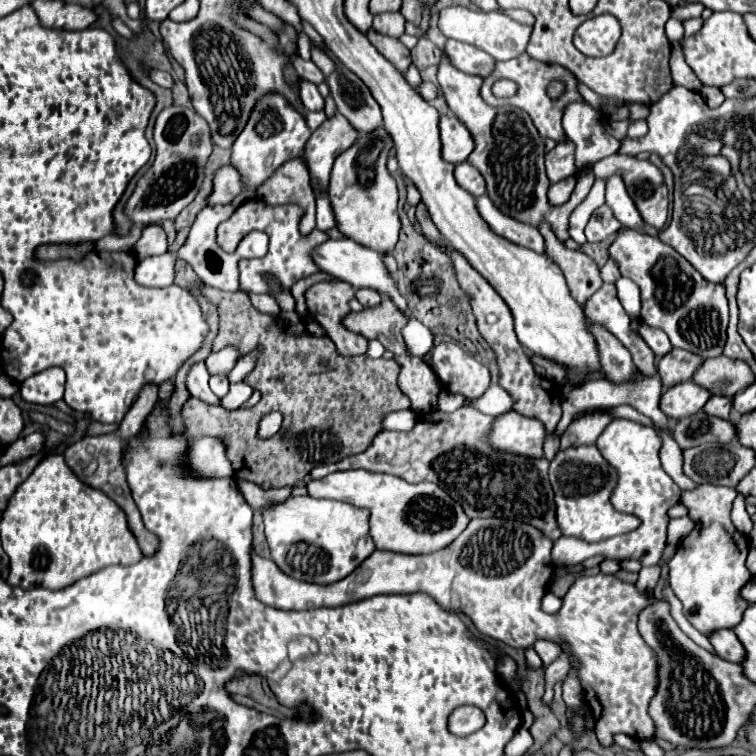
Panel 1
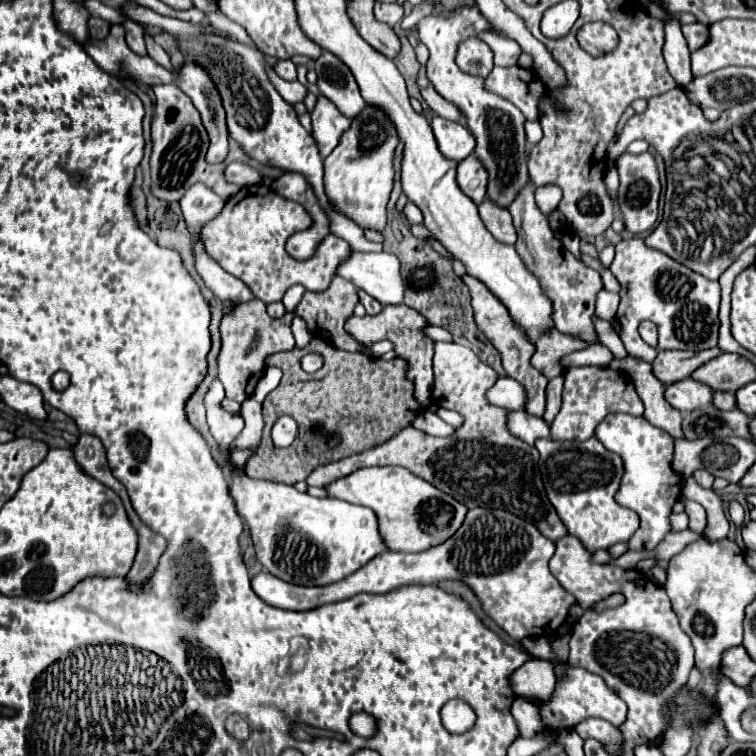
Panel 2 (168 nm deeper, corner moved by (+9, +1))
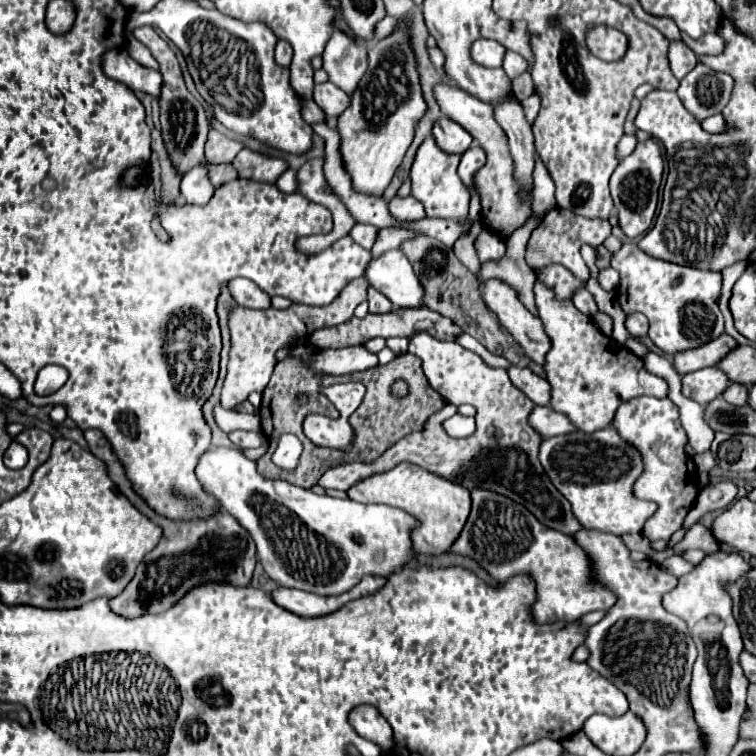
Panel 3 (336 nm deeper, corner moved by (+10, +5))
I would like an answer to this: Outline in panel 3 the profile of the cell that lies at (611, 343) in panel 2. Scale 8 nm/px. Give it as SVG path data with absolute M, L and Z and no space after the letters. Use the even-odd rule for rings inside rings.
M586 289L586 291L582 291L582 293L578 293L574 299L574 307L578 309L578 311L582 311L584 315L588 315L588 317L594 317L596 313L598 313L598 305L596 305L596 301L594 301L594 295Z

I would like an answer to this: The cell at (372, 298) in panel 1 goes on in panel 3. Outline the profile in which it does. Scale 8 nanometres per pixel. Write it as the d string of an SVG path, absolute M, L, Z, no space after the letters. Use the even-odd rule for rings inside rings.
M368 287L368 311L370 313L388 313L390 309L392 309L392 303L382 293Z

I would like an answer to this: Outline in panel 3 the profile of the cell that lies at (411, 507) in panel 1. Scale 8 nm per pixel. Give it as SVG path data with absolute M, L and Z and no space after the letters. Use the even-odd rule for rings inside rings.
M400 463L390 471L376 473L364 481L358 481L346 493L352 501L384 503L412 515L418 521L418 527L414 527L410 533L416 553L436 555L446 551L450 543L454 543L454 539L460 535L470 513L470 493L466 493L464 487L458 487L456 483L432 475L412 463Z

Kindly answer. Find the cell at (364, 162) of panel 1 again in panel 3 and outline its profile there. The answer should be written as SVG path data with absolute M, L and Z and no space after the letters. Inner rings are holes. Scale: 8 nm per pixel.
M394 29L392 35L380 39L380 43L370 45L368 51L368 71L358 85L358 91L350 97L352 105L338 117L338 133L340 133L340 155L346 173L352 177L352 189L356 193L380 197L392 181L394 171L402 163L406 149L414 139L414 127L418 119L426 113L426 103L422 99L418 71L414 67L414 55L408 45L406 29Z

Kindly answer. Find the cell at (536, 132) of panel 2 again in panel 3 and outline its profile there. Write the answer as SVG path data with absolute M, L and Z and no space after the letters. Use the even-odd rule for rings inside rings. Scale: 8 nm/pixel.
M532 94L530 97L521 101L521 104L524 109L526 119L530 124L533 124L540 109L540 98L538 95Z

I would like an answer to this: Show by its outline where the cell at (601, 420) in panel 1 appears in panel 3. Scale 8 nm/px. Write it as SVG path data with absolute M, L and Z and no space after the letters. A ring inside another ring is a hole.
M536 281L534 293L538 297L538 313L544 329L552 341L552 349L546 355L548 383L552 385L552 409L564 413L570 423L584 433L598 431L612 423L614 411L620 403L652 395L666 397L668 385L664 379L650 375L644 369L644 361L630 353L624 345L616 343L612 337L602 335L588 315L582 315L572 303L562 303L554 299L554 293Z

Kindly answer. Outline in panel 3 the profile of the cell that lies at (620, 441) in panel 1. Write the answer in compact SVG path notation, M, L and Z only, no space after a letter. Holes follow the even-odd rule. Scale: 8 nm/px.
M636 397L618 407L612 427L642 455L644 471L634 483L634 497L658 505L654 515L644 523L642 535L650 541L670 539L682 527L686 513L698 497L698 473L694 461L684 453L688 439L678 419L678 407L670 399Z

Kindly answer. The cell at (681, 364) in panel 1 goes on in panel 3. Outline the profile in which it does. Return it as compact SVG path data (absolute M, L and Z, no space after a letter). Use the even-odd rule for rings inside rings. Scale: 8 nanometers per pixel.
M722 333L718 339L696 347L696 349L688 349L688 351L680 351L678 355L672 355L672 367L678 371L678 375L686 375L704 367L714 367L726 353L730 353L738 343Z

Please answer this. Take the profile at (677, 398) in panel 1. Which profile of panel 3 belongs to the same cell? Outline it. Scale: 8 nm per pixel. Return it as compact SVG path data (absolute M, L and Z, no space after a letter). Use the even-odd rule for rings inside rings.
M716 367L700 369L682 377L682 395L700 405L706 405L718 395L722 395L726 385L728 385L728 377Z

